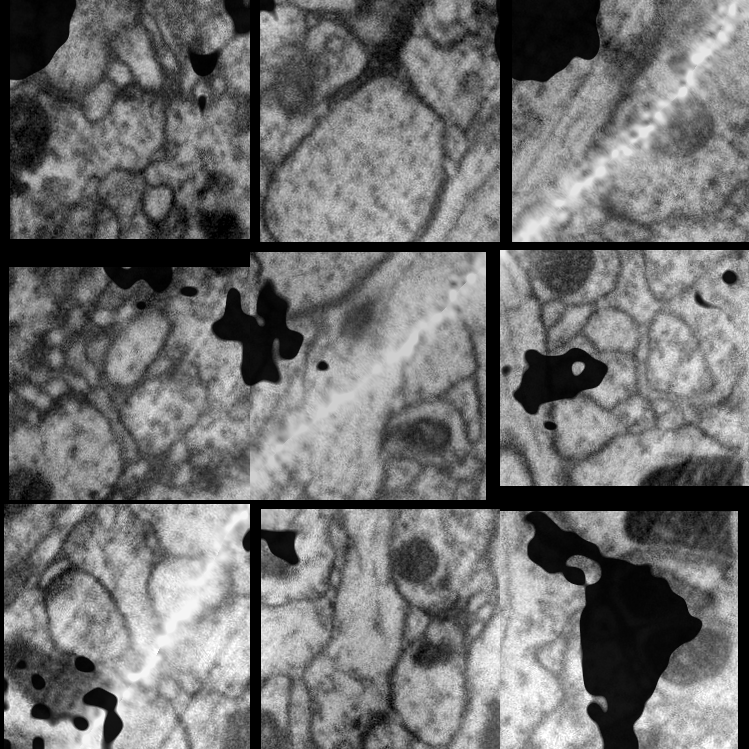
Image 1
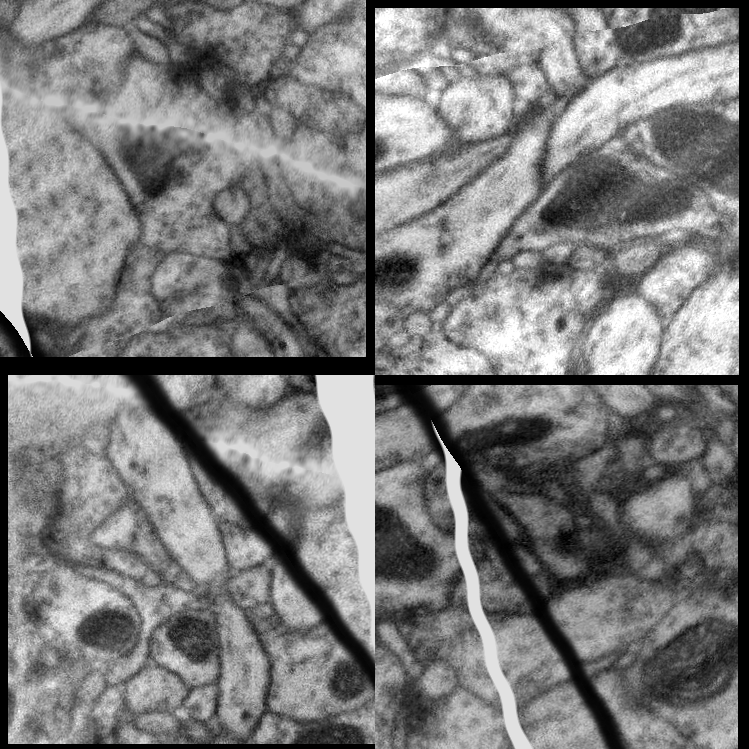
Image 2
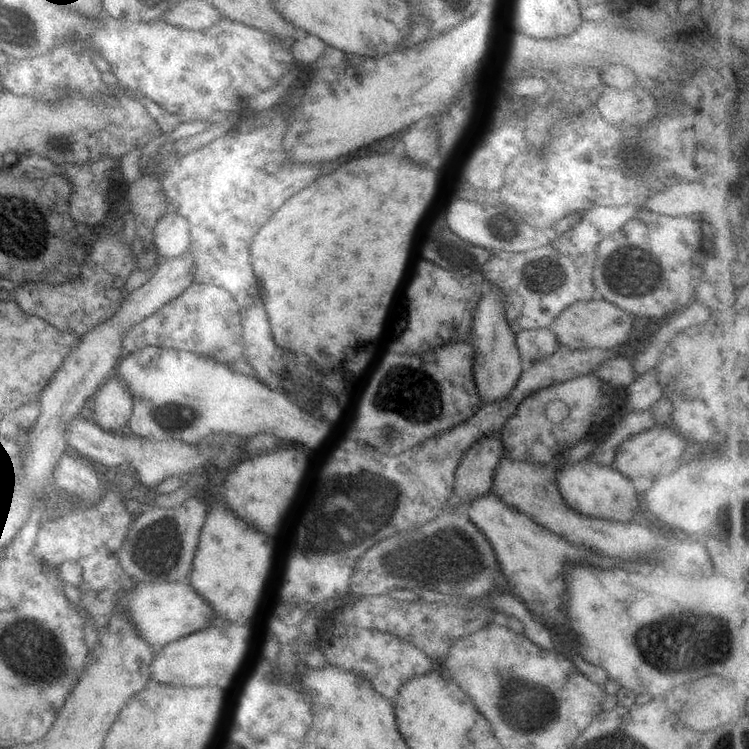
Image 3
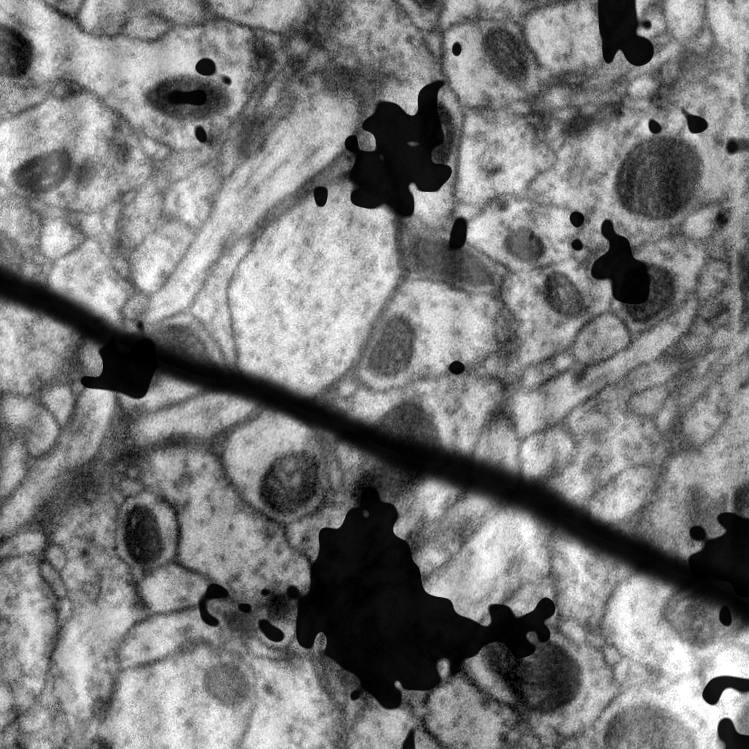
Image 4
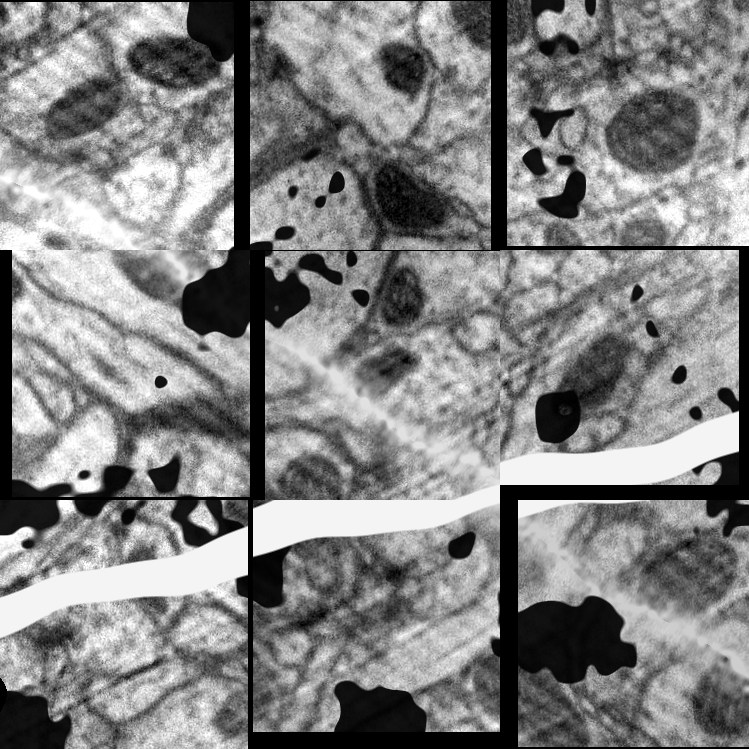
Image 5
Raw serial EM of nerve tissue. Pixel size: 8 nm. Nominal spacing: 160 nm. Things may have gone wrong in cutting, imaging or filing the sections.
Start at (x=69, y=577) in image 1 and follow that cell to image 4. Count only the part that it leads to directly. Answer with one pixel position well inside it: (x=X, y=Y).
(x=171, y=589)

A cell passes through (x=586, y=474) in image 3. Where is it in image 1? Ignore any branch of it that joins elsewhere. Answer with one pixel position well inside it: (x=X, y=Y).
(x=580, y=427)

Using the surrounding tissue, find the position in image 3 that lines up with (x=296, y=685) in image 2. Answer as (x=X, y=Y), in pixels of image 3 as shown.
(x=440, y=324)

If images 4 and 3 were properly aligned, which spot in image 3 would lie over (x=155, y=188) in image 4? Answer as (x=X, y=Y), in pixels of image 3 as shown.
(x=178, y=163)

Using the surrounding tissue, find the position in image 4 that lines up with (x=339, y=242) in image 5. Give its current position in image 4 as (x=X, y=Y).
(x=350, y=288)

